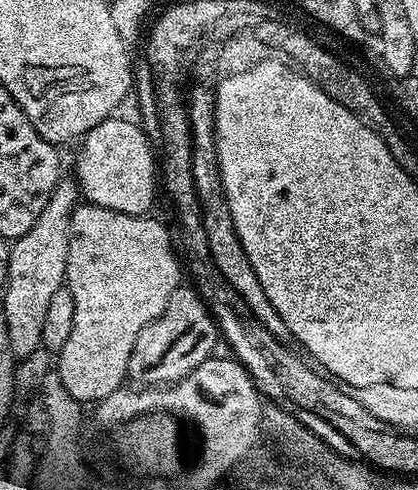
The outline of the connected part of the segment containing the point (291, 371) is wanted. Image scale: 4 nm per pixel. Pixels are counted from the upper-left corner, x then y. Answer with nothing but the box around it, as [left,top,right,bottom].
[162,124,374,429]

